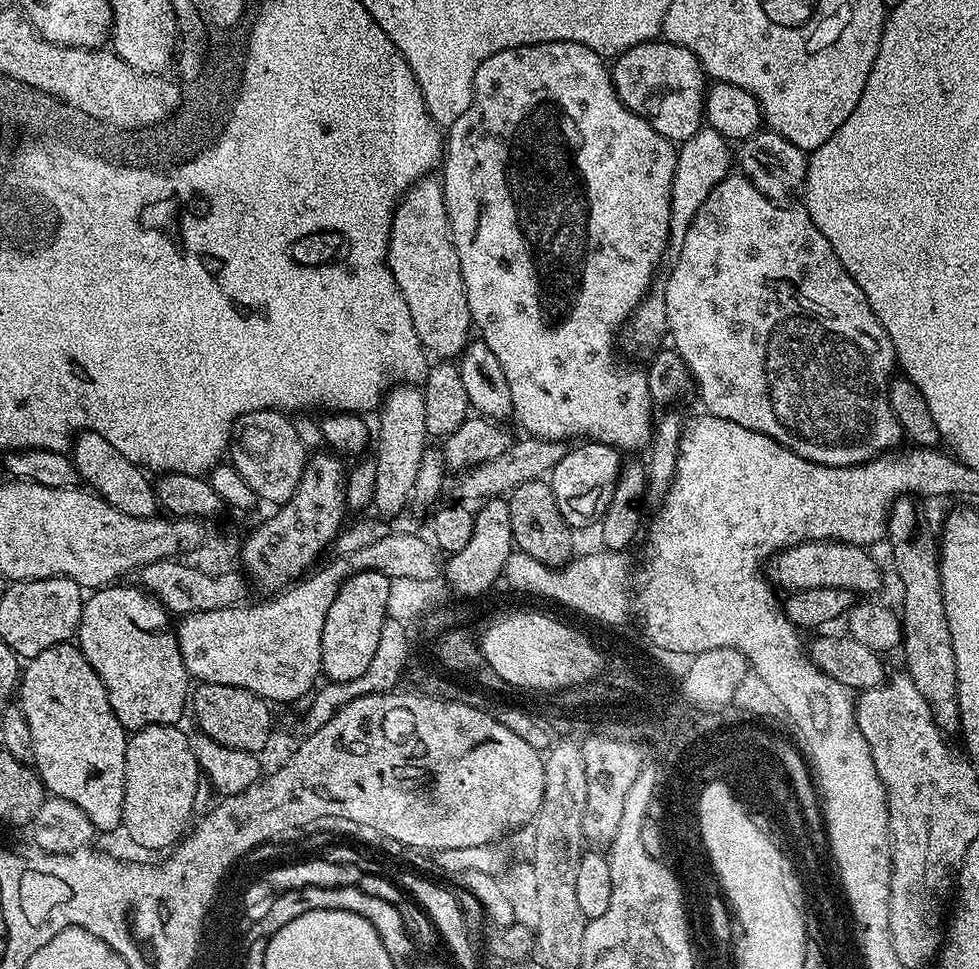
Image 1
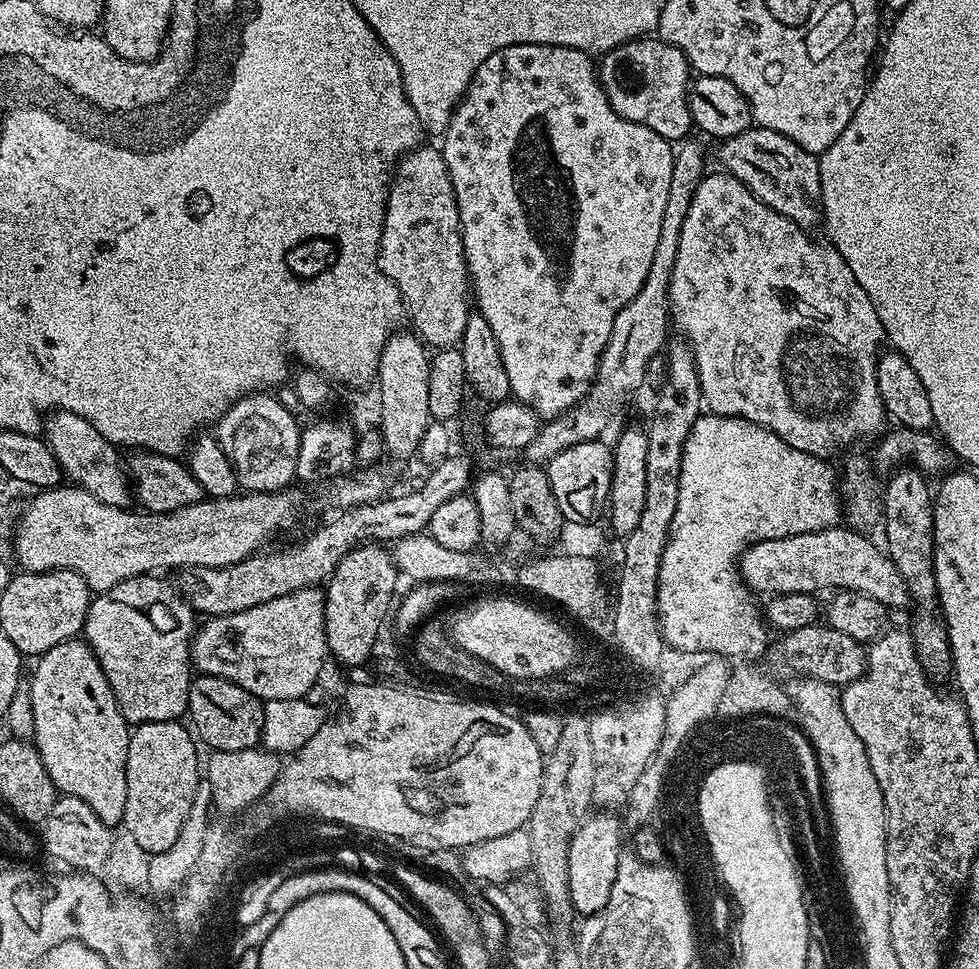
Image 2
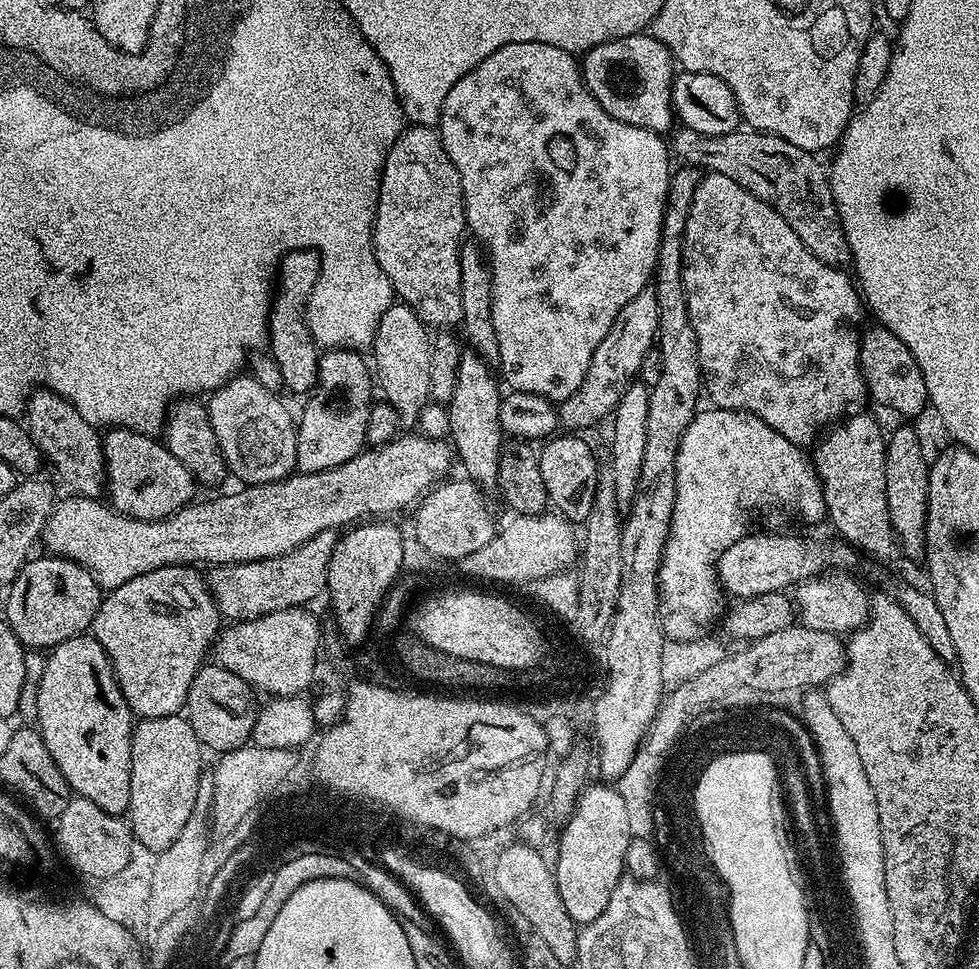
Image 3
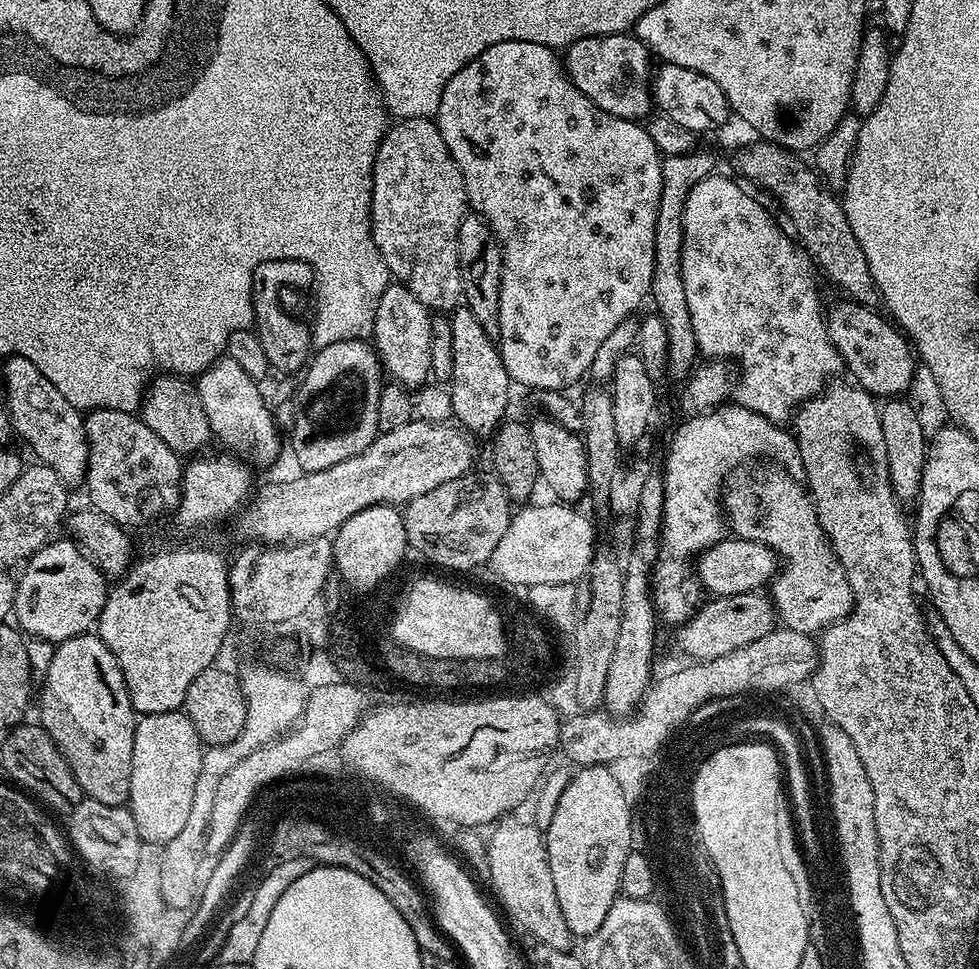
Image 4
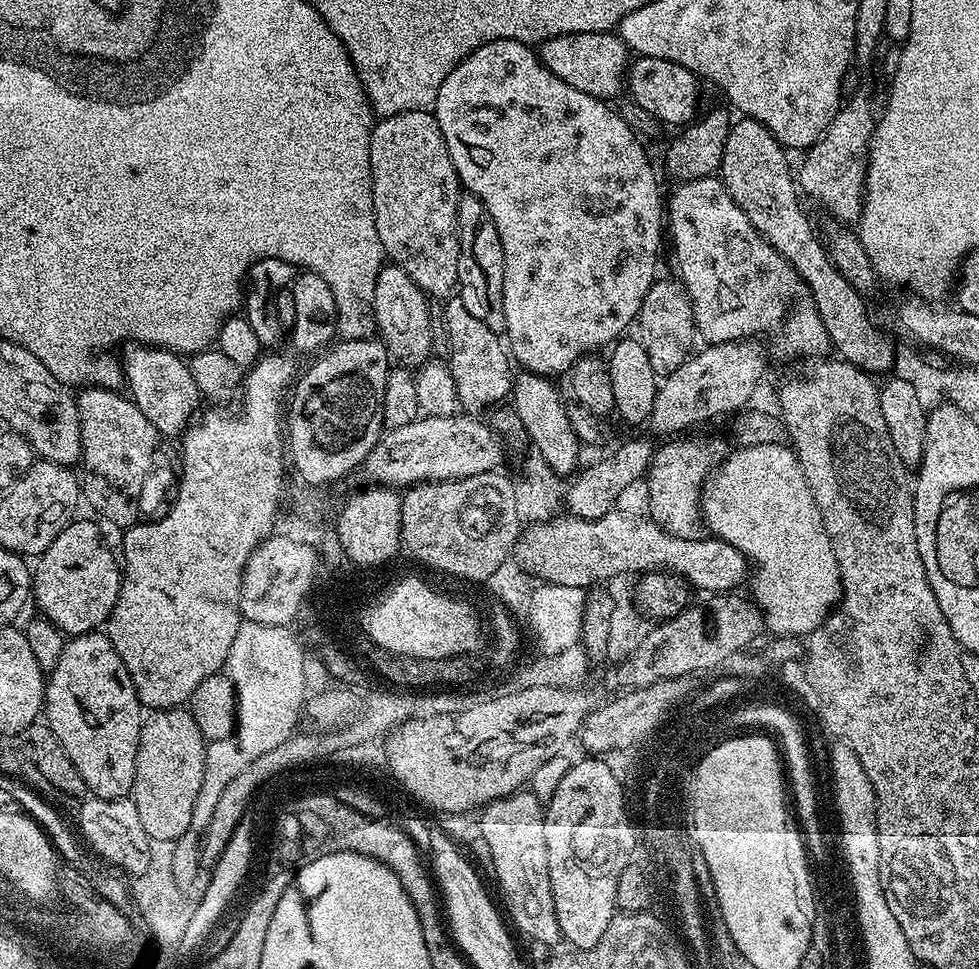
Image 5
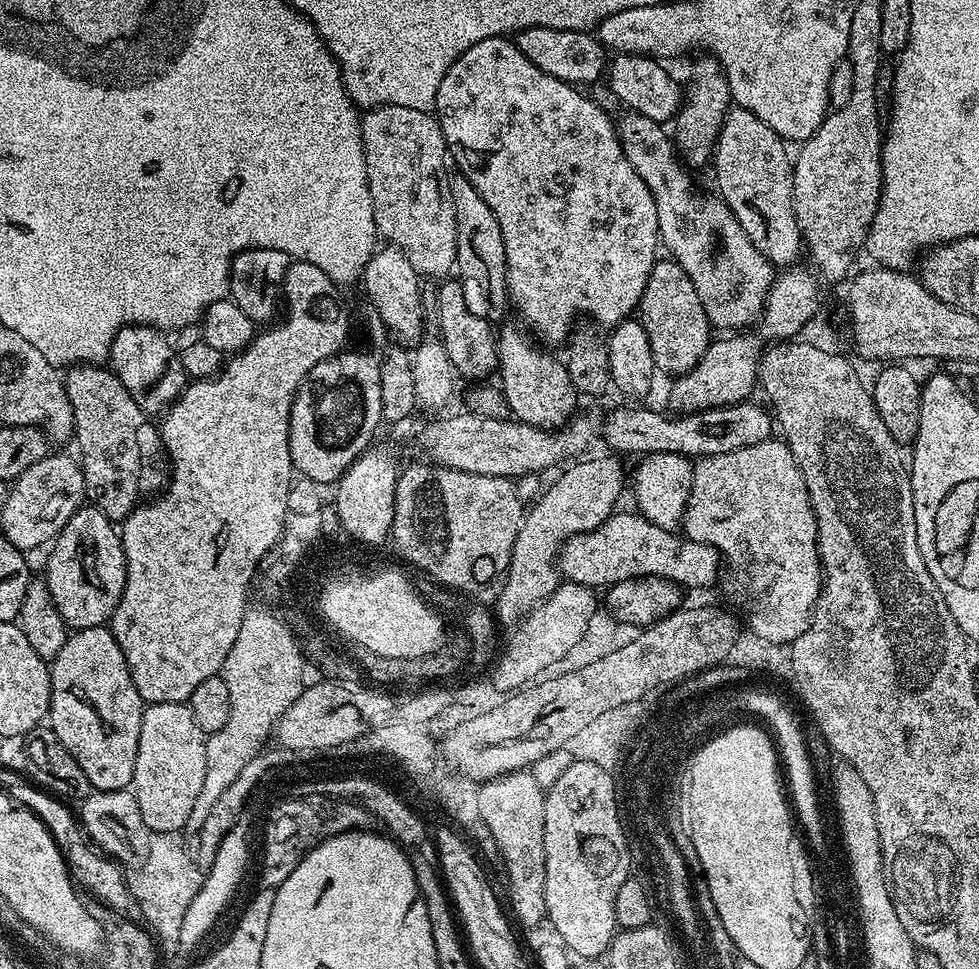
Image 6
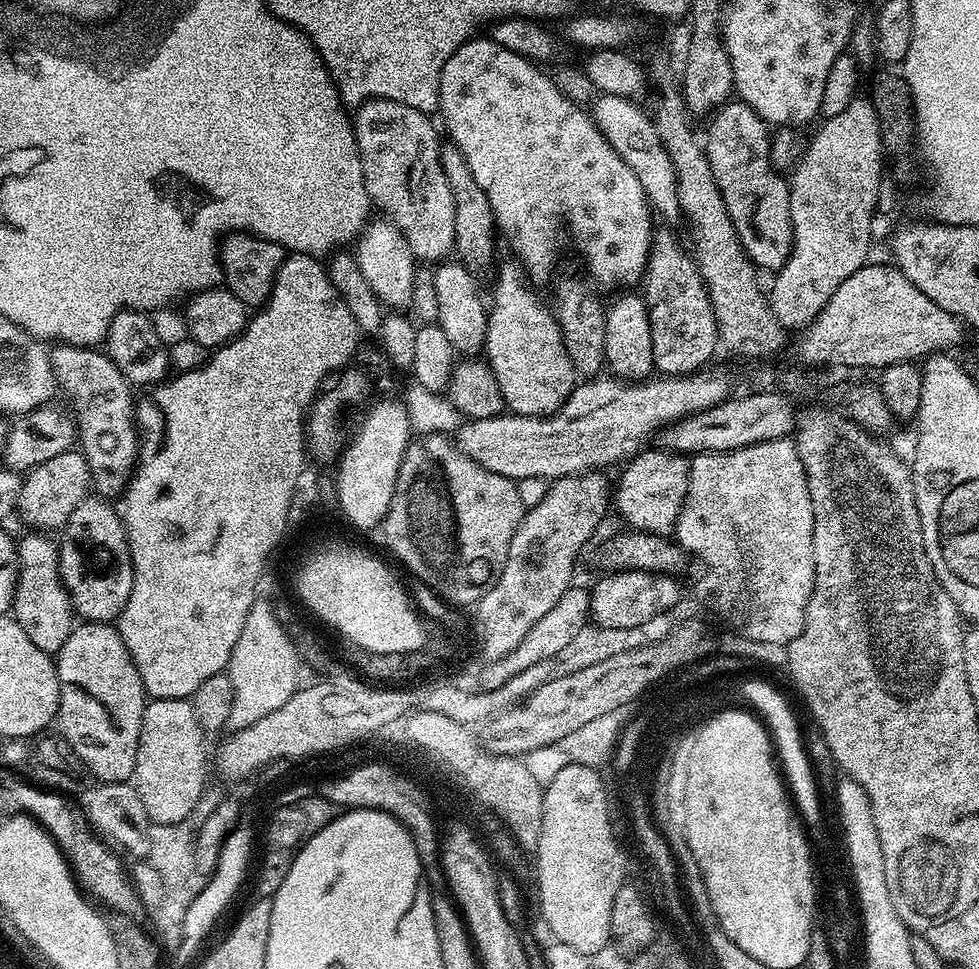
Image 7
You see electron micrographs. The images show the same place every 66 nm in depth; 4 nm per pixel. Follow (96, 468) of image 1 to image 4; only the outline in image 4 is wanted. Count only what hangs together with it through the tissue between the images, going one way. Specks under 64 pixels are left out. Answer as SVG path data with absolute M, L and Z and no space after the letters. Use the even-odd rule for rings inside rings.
M10 356L3 361L2 368L4 368L5 400L3 403L12 420L13 433L17 437L21 436L32 447L32 452L36 455L35 459L49 467L50 470L54 470L64 485L83 485L88 474L88 439L81 409L73 406L66 398L66 394L62 394L62 390L58 390L58 386L54 386L54 382L50 382L50 378L46 378L46 374L42 374L42 370L38 370L38 366L34 366L26 358Z

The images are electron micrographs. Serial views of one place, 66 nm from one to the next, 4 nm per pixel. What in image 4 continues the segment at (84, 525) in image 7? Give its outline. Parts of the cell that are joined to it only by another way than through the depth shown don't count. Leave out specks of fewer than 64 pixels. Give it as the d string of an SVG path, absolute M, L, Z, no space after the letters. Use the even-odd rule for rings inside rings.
M48 540L23 568L24 573L15 581L16 595L12 606L14 620L16 618L15 623L21 633L57 645L91 633L97 627L102 606L106 606L110 584L91 556L75 540Z

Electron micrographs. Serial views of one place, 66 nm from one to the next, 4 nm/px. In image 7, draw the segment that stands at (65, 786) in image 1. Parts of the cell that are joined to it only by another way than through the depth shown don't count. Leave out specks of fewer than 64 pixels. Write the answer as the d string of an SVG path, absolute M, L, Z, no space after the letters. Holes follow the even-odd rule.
M80 622L73 627L66 646L55 653L56 673L60 679L60 705L56 711L55 723L60 724L59 735L82 758L88 767L89 777L101 784L128 782L136 774L138 738L142 730L142 714L146 703L146 693L142 678L122 642L119 632L108 622Z

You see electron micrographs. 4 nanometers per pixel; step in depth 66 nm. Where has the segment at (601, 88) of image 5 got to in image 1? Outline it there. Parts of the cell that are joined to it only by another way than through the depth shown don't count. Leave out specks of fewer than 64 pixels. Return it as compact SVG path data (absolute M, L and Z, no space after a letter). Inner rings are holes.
M663 38L647 40L615 57L611 61L610 71L612 85L619 100L634 114L650 122L650 126L654 126L654 130L658 130L658 134L662 134L667 140L673 142L688 140L705 123L706 73L698 58L690 50L677 44L670 44Z

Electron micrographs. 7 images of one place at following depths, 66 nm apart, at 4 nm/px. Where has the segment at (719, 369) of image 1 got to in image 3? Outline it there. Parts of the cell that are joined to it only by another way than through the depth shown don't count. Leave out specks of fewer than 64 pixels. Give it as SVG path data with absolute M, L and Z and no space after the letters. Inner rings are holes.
M708 172L701 179L698 190L694 190L694 202L690 202L690 214L686 218L682 282L690 322L694 326L694 334L698 342L702 388L706 396L712 399L709 401L718 408L738 410L762 418L762 422L778 430L782 438L801 446L811 445L821 435L822 430L827 429L833 422L855 413L859 409L856 407L866 400L866 389L864 376L860 373L860 336L852 333L847 328L847 324L859 322L860 315L866 312L866 304L853 277L849 273L848 277L846 272L843 267L827 265L826 262L816 258L798 235L794 234L794 230L787 225L781 214L776 213L766 202L760 201L758 197L724 174Z

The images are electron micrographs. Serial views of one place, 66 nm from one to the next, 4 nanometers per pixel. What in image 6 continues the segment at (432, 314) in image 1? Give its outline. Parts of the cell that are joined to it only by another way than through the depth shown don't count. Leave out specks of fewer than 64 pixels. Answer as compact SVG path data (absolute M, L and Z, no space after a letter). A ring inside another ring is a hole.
M382 104L363 113L360 129L377 233L383 239L385 236L388 239L385 241L390 242L391 247L400 249L419 277L447 277L456 266L456 219L454 198L450 194L448 181L450 175L448 144L444 141L440 121L432 112Z

